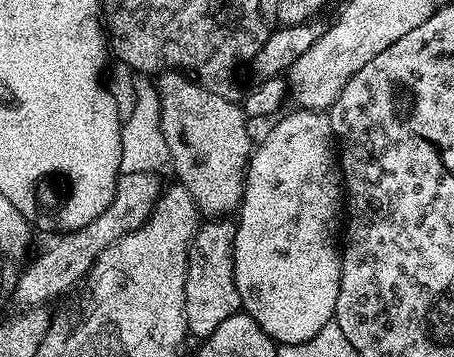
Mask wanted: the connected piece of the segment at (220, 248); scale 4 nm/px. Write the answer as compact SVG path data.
M205 220L198 225L189 245L187 284L185 285L185 328L197 340L204 340L227 320L227 316L241 310L239 288L235 284L233 237L236 225L229 220Z

